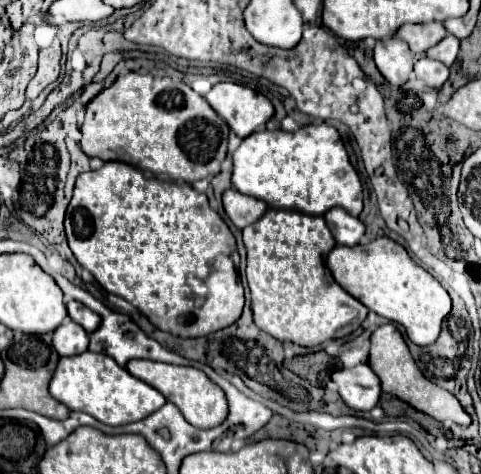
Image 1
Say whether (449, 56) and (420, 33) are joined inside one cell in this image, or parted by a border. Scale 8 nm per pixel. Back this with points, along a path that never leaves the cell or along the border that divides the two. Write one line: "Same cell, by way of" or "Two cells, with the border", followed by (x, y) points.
Two cells, with the border (425, 53), (432, 46), (446, 38), (449, 33)

